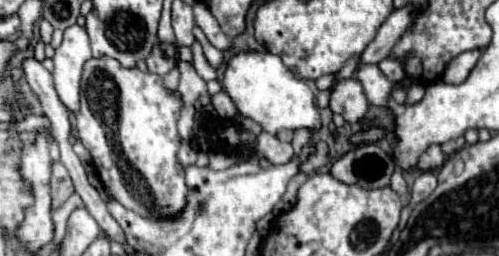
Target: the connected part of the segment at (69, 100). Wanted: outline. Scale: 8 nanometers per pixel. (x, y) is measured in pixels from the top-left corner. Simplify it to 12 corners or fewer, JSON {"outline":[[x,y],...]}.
{"outline":[[67,27],[55,49],[53,81],[79,111],[79,81],[91,47],[85,27]]}

